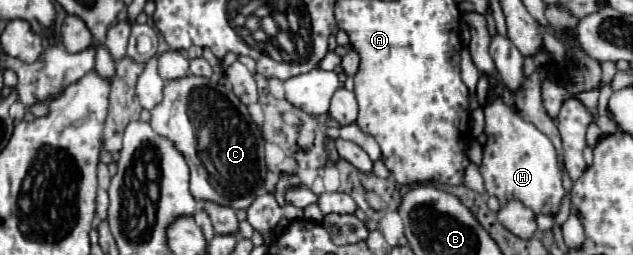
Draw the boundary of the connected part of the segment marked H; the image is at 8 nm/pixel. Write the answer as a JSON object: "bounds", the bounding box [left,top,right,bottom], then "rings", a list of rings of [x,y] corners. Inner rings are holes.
{"bounds":[479,97,565,215],"rings":[[[495,97],[485,105],[485,135],[487,143],[483,147],[483,163],[479,167],[485,179],[485,191],[497,197],[501,205],[515,199],[525,203],[525,207],[537,215],[555,215],[565,189],[553,143],[535,125],[523,121],[501,97]]]}

